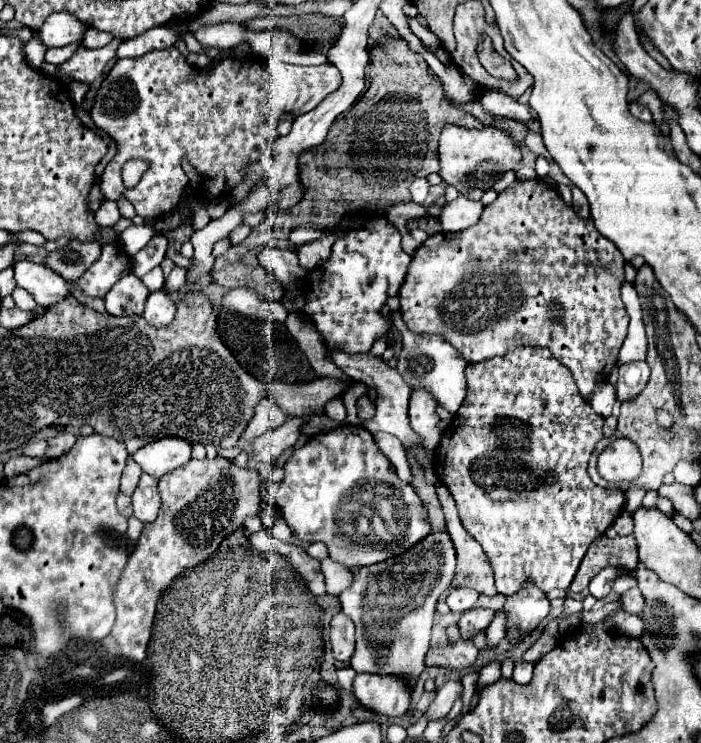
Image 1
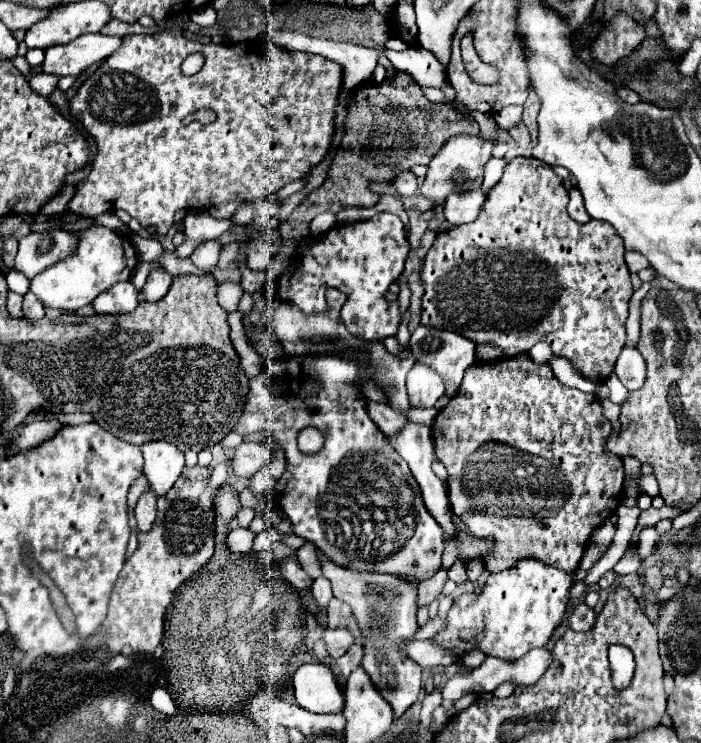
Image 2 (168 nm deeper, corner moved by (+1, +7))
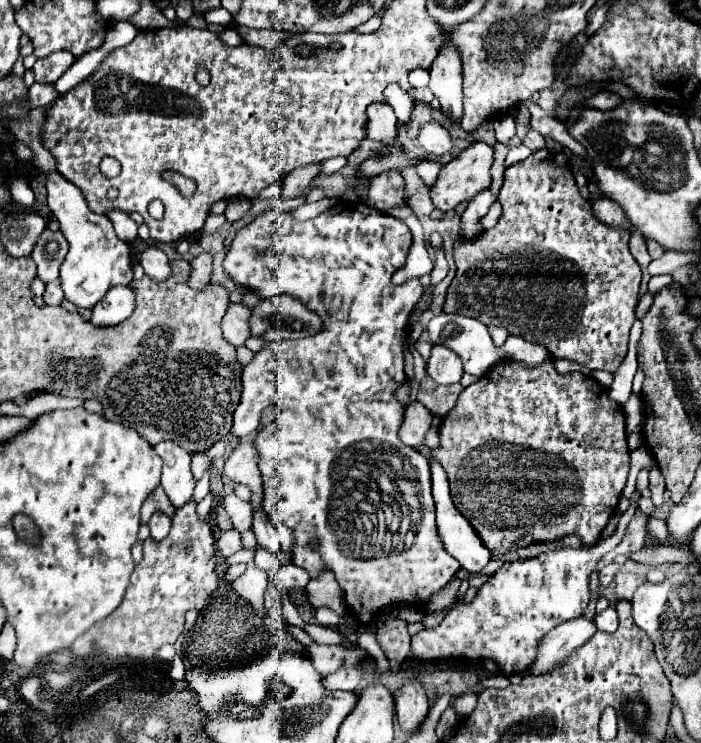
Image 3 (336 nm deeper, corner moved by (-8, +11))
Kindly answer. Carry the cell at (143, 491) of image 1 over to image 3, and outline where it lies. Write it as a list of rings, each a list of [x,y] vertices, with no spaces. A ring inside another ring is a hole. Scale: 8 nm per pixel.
[[[155,512],[149,520],[149,528],[151,528],[151,538],[153,540],[163,540],[171,528],[171,518],[163,512]]]

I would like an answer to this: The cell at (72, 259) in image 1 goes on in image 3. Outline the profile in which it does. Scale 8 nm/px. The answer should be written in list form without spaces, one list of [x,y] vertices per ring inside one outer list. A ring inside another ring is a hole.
[[[49,228],[43,230],[37,244],[33,246],[31,258],[37,264],[37,274],[45,284],[59,278],[59,266],[67,254],[67,250],[69,250],[69,244],[59,230],[57,232],[53,232]]]

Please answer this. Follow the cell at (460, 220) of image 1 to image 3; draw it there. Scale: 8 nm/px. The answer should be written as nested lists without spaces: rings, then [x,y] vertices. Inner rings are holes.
[[[483,190],[483,192],[479,192],[477,196],[473,196],[473,198],[467,202],[465,212],[461,214],[465,230],[473,230],[473,228],[477,226],[479,218],[483,218],[483,216],[489,212],[489,208],[491,208],[493,202],[495,202],[495,194],[493,194],[491,190]]]

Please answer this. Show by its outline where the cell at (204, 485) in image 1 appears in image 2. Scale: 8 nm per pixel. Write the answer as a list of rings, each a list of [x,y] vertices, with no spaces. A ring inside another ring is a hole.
[[[200,466],[184,468],[174,488],[166,496],[158,498],[158,518],[152,530],[146,534],[144,532],[138,534],[138,550],[126,560],[118,576],[118,582],[110,598],[108,616],[102,622],[102,628],[96,632],[96,636],[92,636],[90,640],[82,640],[82,648],[106,646],[114,654],[120,654],[124,646],[132,646],[136,652],[142,654],[154,652],[154,648],[164,636],[164,616],[174,600],[174,594],[180,590],[182,584],[186,584],[186,580],[198,574],[214,554],[214,504],[212,504],[214,490],[208,488],[208,478],[210,478],[208,468],[200,468]]]

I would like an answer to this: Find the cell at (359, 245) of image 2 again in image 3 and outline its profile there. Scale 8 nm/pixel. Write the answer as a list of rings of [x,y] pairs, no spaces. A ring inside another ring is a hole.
[[[339,202],[337,206],[325,210],[323,214],[319,214],[313,220],[307,222],[293,222],[289,218],[287,210],[273,208],[261,216],[257,216],[249,226],[241,228],[225,256],[225,272],[239,282],[245,288],[251,288],[255,294],[259,294],[261,298],[273,298],[275,294],[289,294],[293,298],[303,300],[303,304],[307,304],[307,308],[311,308],[313,312],[317,312],[319,316],[323,316],[323,332],[319,332],[319,336],[307,338],[307,340],[281,340],[281,342],[271,342],[269,346],[265,346],[261,352],[255,354],[255,358],[251,360],[251,364],[245,366],[243,370],[243,394],[241,394],[241,404],[235,410],[235,420],[233,420],[233,434],[251,434],[253,430],[259,428],[259,420],[261,414],[267,406],[275,404],[279,406],[281,414],[277,416],[275,422],[271,422],[267,428],[259,430],[257,438],[255,438],[255,446],[259,450],[259,470],[263,476],[263,488],[265,488],[265,510],[269,512],[271,520],[279,526],[287,526],[291,530],[295,530],[295,550],[293,550],[293,564],[305,568],[311,578],[315,578],[323,568],[329,568],[335,572],[337,582],[343,590],[345,602],[353,608],[353,612],[357,614],[361,624],[371,624],[371,620],[377,616],[377,610],[383,610],[391,604],[425,604],[429,600],[429,596],[437,590],[441,590],[461,568],[459,562],[447,554],[447,550],[443,548],[443,540],[439,538],[437,532],[437,522],[435,522],[435,504],[433,504],[433,496],[431,496],[431,474],[429,474],[429,464],[427,458],[419,452],[415,452],[415,448],[405,446],[399,438],[397,438],[397,430],[401,426],[403,420],[403,404],[399,404],[393,398],[395,388],[399,388],[405,382],[405,372],[403,372],[403,336],[407,334],[407,318],[413,312],[415,304],[419,302],[421,294],[423,294],[423,286],[419,284],[419,279],[413,279],[407,284],[401,286],[393,286],[391,284],[391,274],[399,268],[405,266],[407,262],[407,254],[411,248],[411,230],[407,228],[407,224],[391,214],[385,212],[377,212],[375,208],[369,208],[363,202]],[[263,250],[263,256],[257,256],[257,252]],[[389,444],[389,446],[385,446]],[[395,480],[415,480],[415,484],[393,484]],[[411,486],[411,488],[409,488]],[[309,542],[317,542],[317,550],[307,548]]]

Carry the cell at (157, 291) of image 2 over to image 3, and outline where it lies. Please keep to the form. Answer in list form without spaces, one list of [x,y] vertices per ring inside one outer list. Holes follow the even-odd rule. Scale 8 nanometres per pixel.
[[[147,248],[141,254],[141,266],[143,266],[145,274],[151,276],[155,282],[165,282],[171,278],[169,258],[159,248]]]

